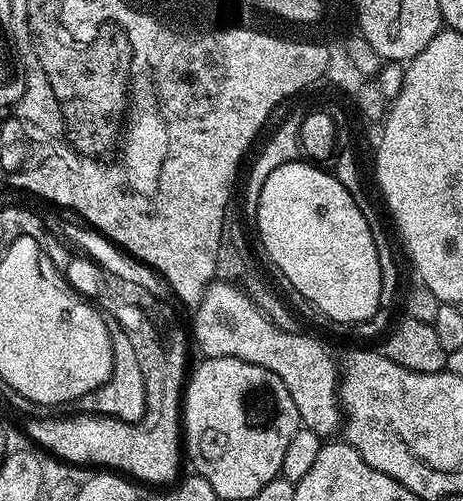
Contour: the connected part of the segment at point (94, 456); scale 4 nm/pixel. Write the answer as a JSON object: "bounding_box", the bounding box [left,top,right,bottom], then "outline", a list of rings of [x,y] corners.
{"bounding_box":[24,285,188,484],"outline":[[[138,285],[134,287],[134,291],[130,291],[130,299],[118,299],[118,303],[114,303],[114,311],[118,311],[116,321],[122,319],[120,325],[126,323],[124,327],[130,327],[128,337],[132,337],[132,349],[136,349],[136,357],[140,357],[140,369],[144,373],[146,415],[140,422],[125,423],[103,415],[64,415],[48,419],[30,419],[28,425],[24,427],[26,435],[35,444],[38,442],[44,450],[51,451],[56,458],[63,459],[66,463],[94,467],[90,469],[109,469],[139,484],[170,482],[173,484],[179,478],[178,466],[184,463],[184,419],[180,412],[184,407],[184,380],[188,375],[188,367],[186,371],[188,335],[187,332],[186,335],[182,332],[177,317],[165,305],[161,298],[153,296],[152,293],[142,294],[142,291],[138,291]]]}

